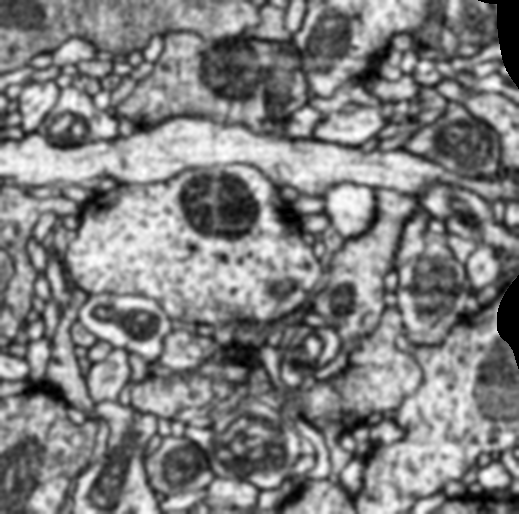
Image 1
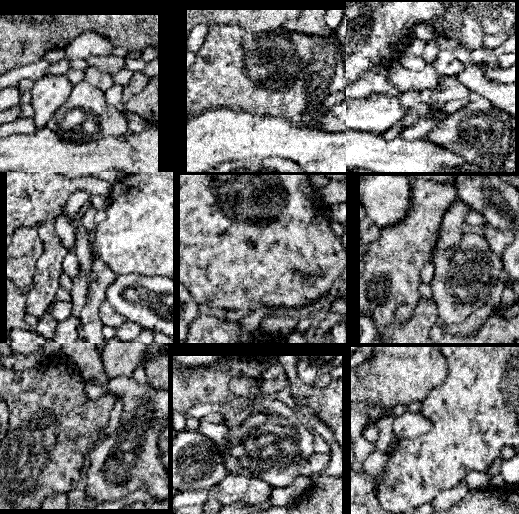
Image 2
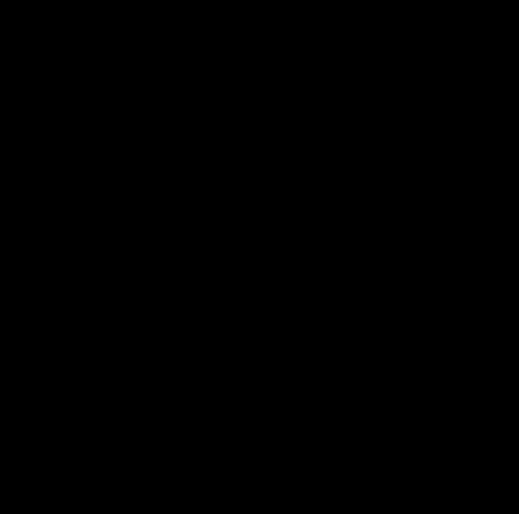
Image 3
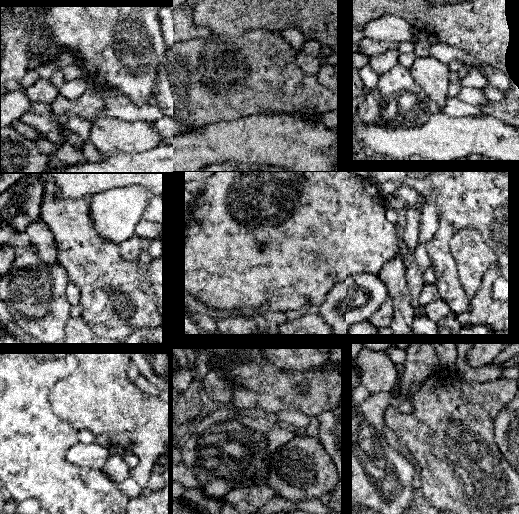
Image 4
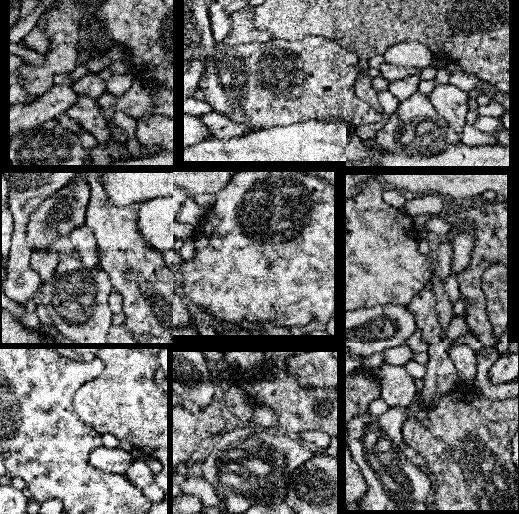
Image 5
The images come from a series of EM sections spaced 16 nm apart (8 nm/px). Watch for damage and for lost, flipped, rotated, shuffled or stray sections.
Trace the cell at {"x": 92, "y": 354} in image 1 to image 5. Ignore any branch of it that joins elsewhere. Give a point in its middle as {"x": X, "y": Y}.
{"x": 399, "y": 356}

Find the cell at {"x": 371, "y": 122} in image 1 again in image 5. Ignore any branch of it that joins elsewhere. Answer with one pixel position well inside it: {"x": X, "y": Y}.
{"x": 155, "y": 133}

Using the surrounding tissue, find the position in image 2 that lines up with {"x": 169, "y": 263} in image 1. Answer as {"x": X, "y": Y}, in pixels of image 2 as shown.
{"x": 198, "y": 249}

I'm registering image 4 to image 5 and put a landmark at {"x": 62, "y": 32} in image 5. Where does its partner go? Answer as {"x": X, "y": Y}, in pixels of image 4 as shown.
{"x": 14, "y": 39}

